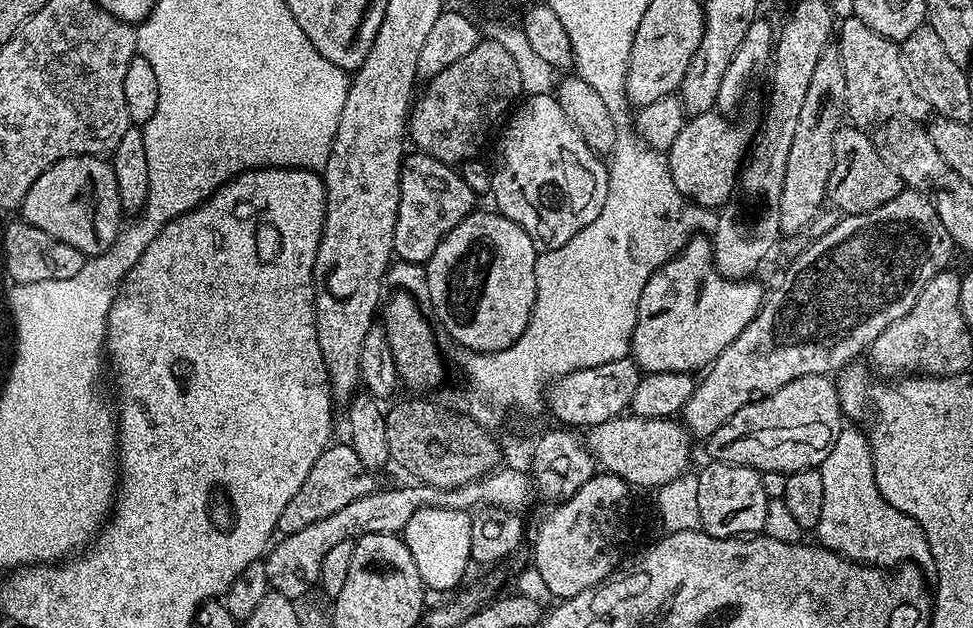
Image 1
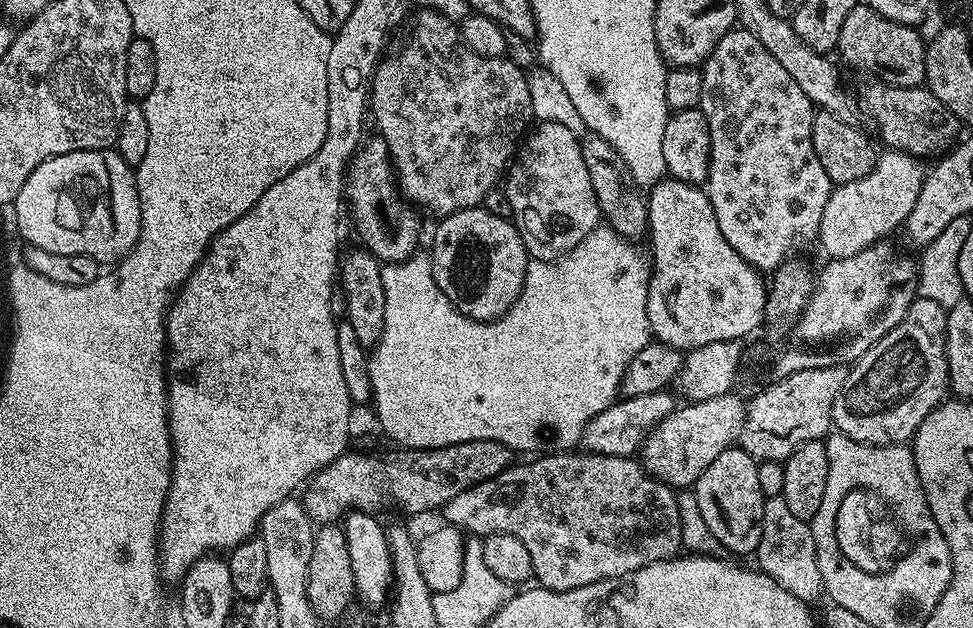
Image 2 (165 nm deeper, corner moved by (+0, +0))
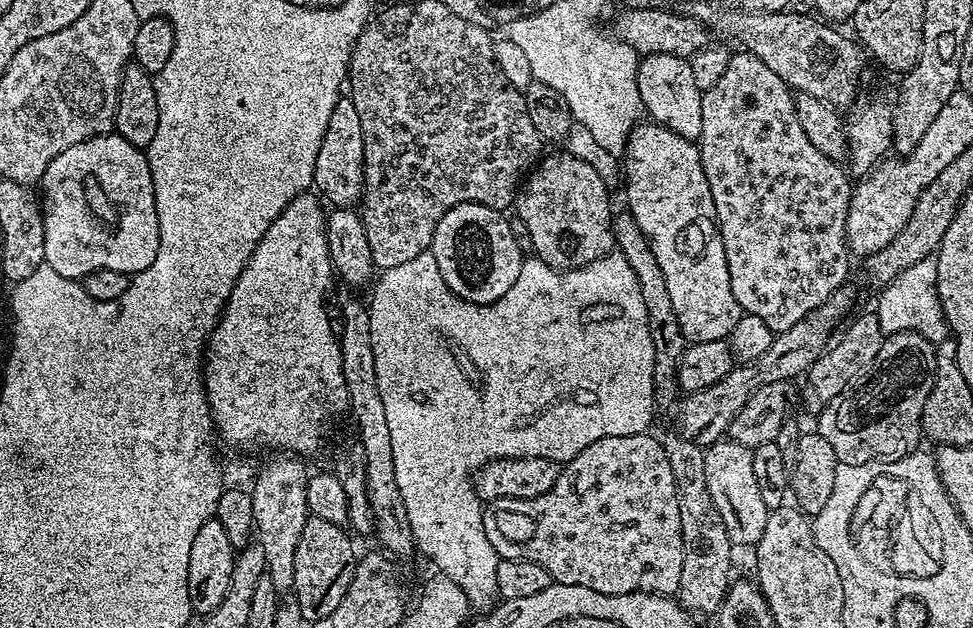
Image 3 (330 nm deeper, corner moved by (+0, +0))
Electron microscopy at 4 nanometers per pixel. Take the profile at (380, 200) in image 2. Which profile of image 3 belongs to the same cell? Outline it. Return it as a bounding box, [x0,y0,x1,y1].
[312,98,364,208]

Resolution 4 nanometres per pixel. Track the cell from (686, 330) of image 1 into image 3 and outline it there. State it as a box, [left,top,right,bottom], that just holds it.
[622,122,742,344]

